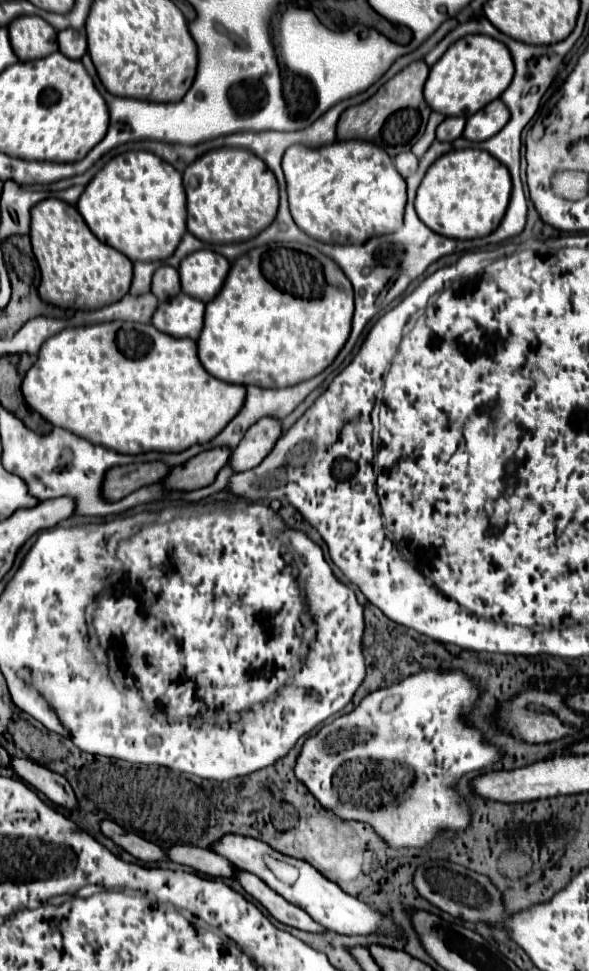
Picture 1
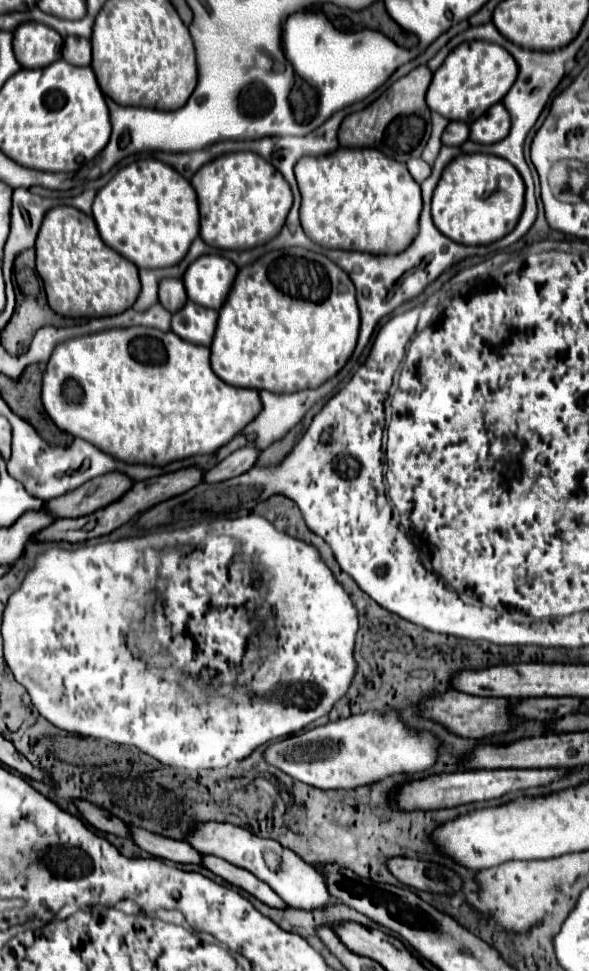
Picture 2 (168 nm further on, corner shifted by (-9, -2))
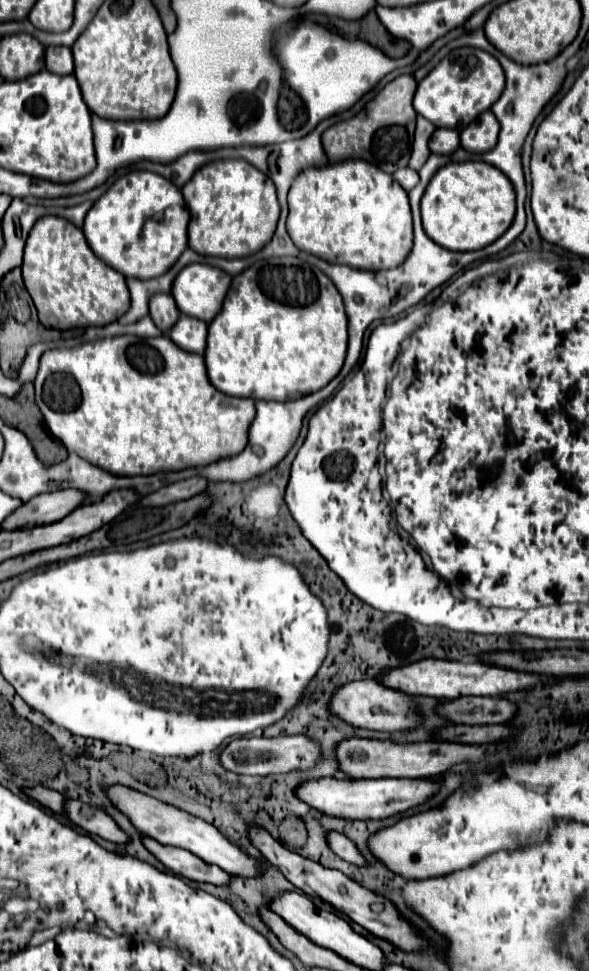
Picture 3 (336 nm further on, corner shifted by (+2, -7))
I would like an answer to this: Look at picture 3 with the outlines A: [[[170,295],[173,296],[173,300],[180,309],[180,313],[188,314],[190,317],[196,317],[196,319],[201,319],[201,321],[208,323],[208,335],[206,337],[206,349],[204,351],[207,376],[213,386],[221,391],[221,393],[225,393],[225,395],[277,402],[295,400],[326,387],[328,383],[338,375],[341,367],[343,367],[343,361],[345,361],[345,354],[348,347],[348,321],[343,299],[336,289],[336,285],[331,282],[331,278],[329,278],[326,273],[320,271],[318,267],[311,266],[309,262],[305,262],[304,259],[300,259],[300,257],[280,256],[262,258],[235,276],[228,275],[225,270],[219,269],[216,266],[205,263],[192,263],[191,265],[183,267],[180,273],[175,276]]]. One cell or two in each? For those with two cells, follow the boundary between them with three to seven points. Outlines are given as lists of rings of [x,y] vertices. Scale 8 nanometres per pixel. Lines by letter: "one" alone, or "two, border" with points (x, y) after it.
A: two, border (232, 276), (223, 303), (208, 324)

